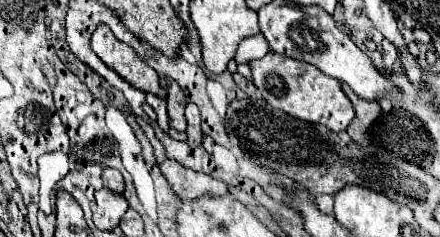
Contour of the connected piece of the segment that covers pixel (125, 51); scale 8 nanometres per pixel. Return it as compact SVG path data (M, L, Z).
M98 25L92 35L94 53L120 77L132 83L136 89L144 93L154 93L158 97L166 97L166 89L158 85L158 73L126 43L118 41L108 25Z

